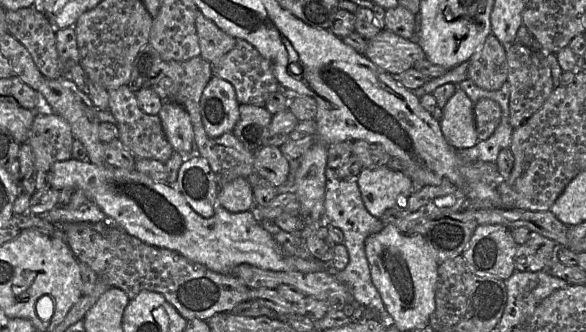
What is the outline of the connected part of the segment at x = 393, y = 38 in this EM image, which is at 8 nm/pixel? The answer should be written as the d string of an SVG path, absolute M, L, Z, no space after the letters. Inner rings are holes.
M381 30L367 42L364 53L371 62L386 73L396 76L426 58L421 46L388 30Z

